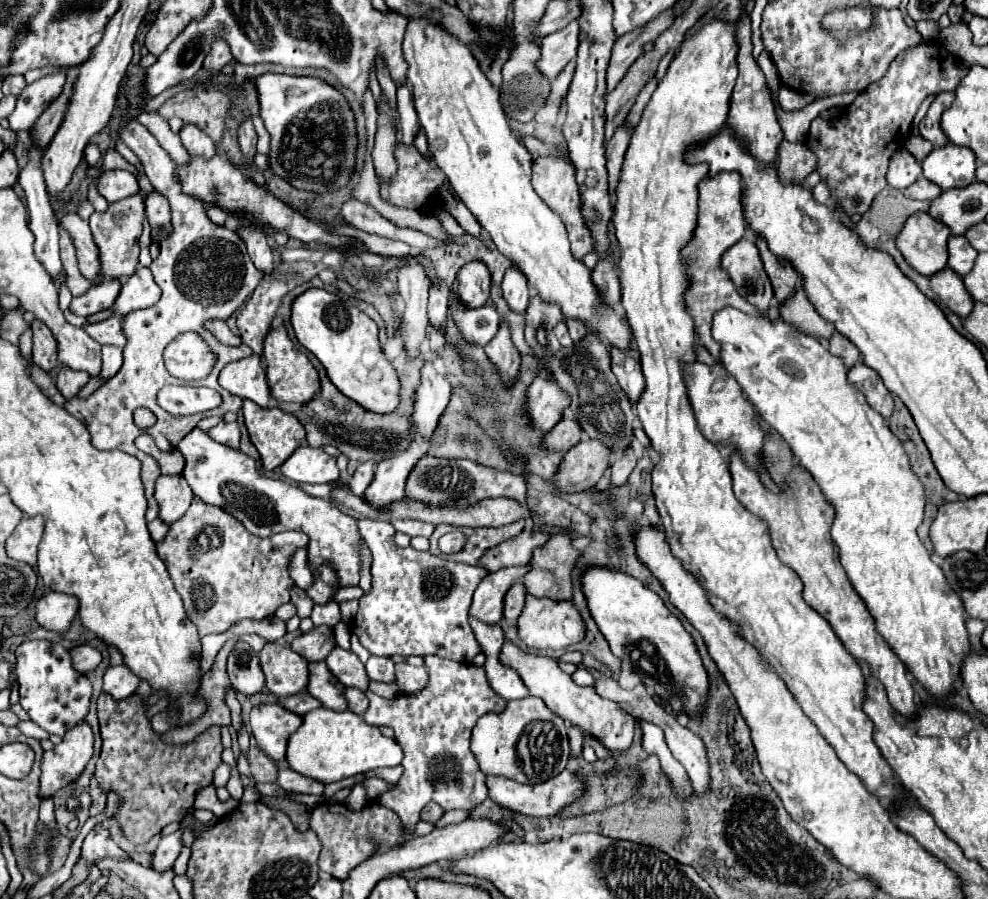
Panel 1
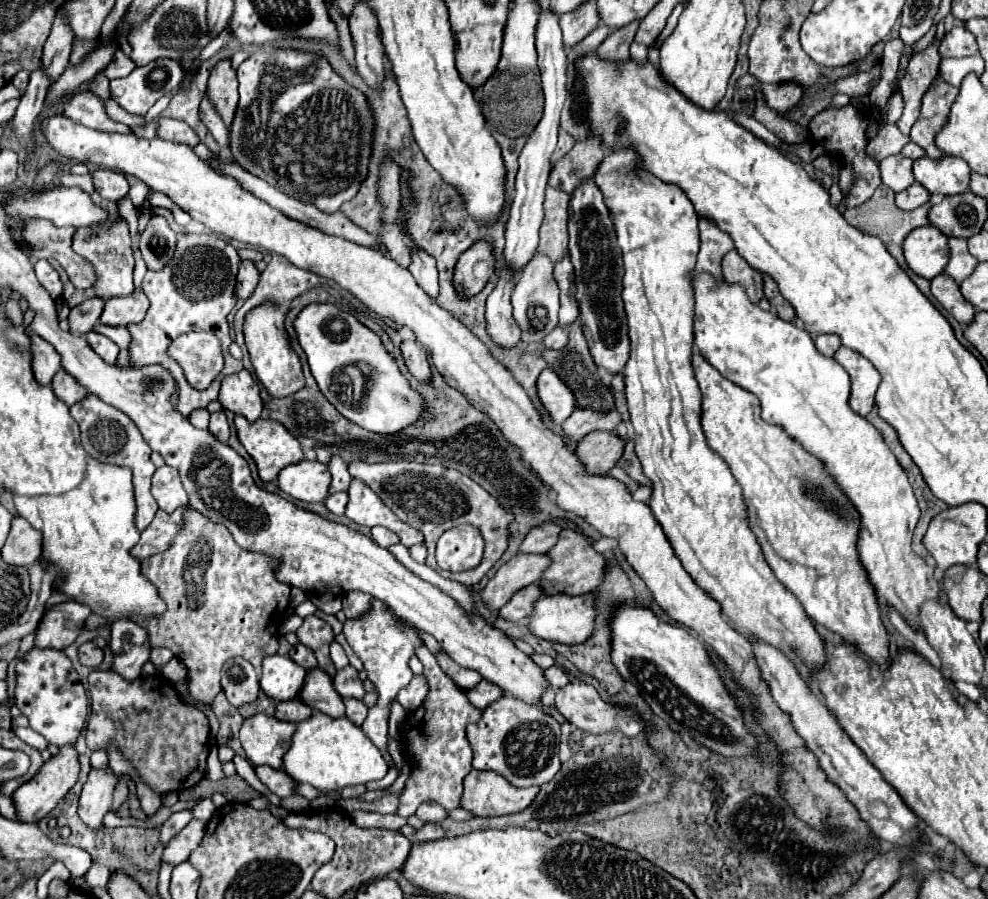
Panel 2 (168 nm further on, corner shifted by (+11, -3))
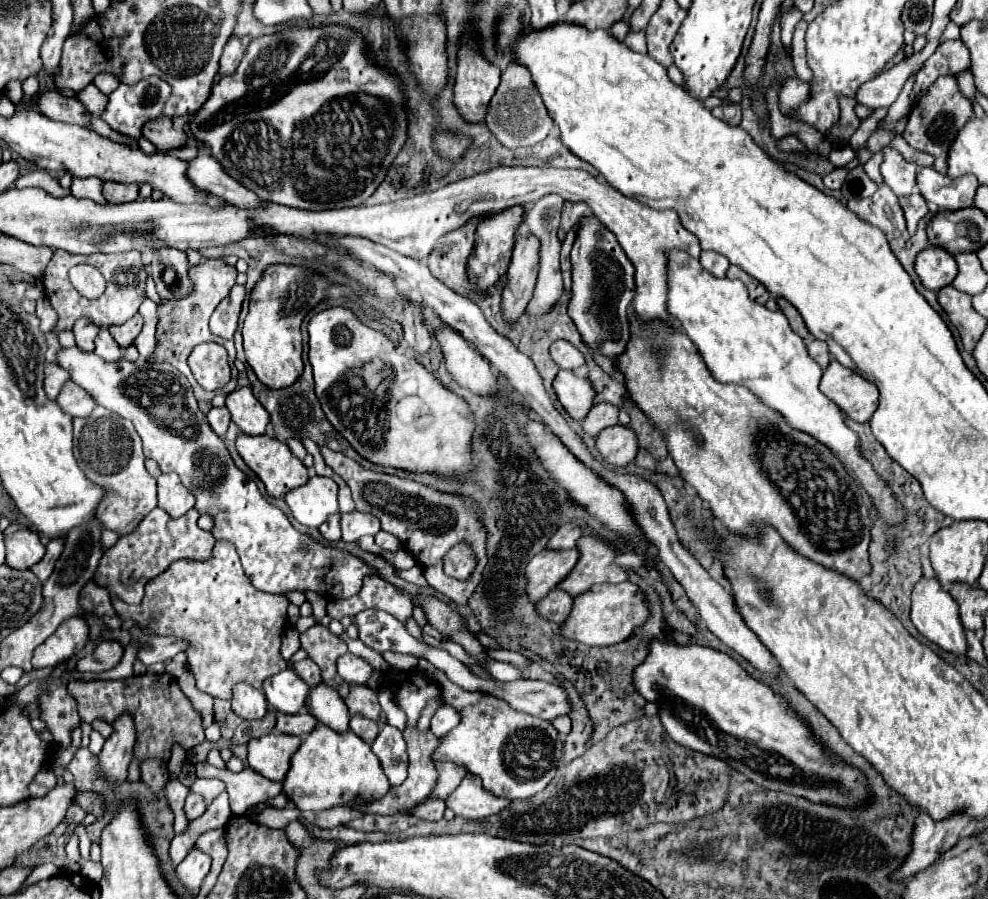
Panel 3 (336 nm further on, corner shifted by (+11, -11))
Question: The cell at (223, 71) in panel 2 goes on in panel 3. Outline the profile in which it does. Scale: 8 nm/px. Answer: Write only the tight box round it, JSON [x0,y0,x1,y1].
[218,37,242,77]

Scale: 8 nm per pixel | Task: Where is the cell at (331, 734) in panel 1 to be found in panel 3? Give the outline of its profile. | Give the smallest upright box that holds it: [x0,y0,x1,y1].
[284,723,390,811]

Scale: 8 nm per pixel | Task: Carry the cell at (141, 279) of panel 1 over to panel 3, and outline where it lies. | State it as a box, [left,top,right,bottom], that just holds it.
[108,313,144,347]

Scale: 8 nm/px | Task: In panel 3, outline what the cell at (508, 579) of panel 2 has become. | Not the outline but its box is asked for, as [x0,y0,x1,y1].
[524,549,576,601]

